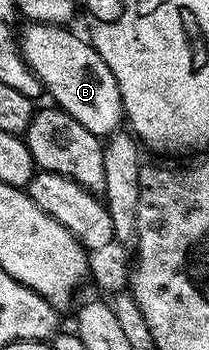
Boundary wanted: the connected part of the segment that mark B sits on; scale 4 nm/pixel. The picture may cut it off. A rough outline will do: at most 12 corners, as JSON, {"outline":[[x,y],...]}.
{"outline":[[56,23],[19,31],[52,102],[91,133],[123,123],[115,73]]}

